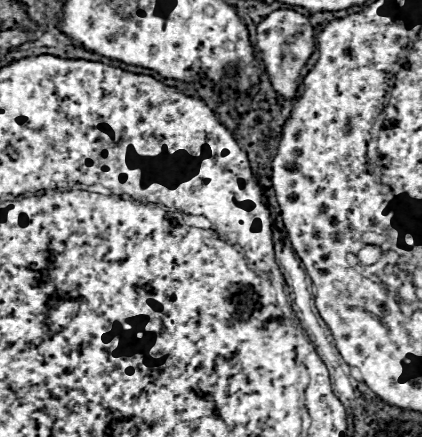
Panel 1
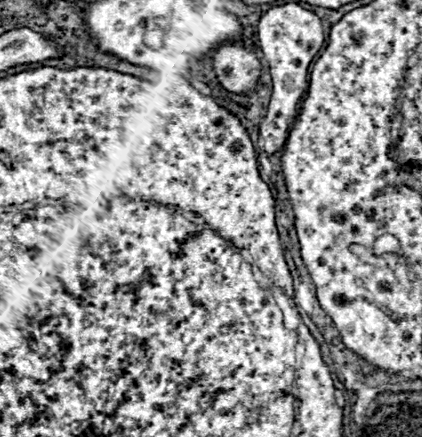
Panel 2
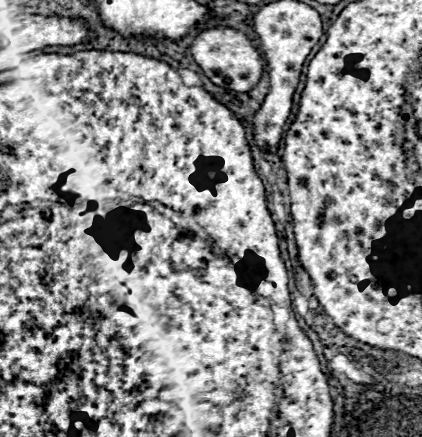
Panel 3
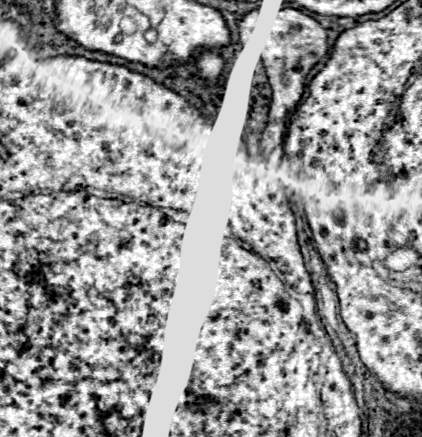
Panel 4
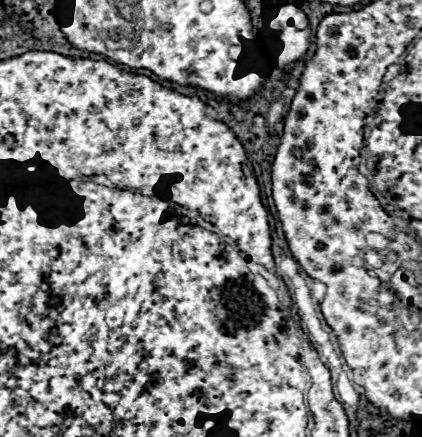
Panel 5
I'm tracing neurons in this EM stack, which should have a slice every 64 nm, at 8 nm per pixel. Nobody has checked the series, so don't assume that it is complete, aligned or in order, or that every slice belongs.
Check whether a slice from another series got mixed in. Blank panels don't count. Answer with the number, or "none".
none

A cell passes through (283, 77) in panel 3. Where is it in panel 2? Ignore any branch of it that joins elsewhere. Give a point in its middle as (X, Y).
(291, 36)

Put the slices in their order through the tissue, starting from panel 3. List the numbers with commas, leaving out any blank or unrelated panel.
3, 2, 4, 1, 5

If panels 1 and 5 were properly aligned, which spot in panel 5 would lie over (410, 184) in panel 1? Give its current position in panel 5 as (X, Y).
(407, 184)

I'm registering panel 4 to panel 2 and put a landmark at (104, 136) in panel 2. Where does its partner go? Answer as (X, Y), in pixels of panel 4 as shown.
(98, 125)

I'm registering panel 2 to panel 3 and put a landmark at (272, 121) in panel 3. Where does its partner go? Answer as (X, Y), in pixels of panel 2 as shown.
(277, 128)

